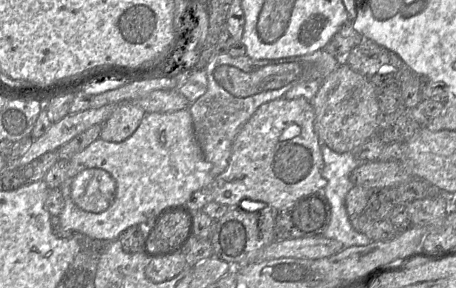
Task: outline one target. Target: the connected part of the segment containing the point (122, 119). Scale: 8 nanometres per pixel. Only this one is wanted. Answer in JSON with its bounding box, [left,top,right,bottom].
[99,102,145,142]

